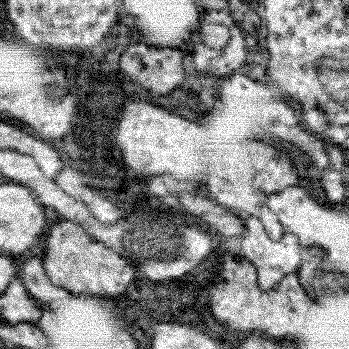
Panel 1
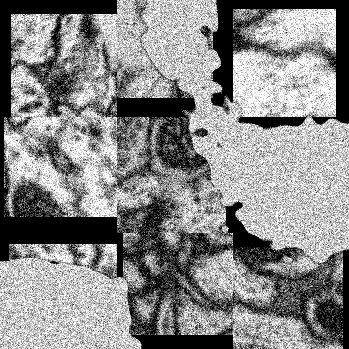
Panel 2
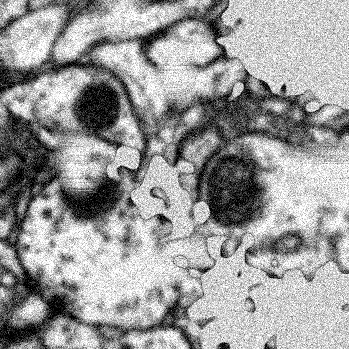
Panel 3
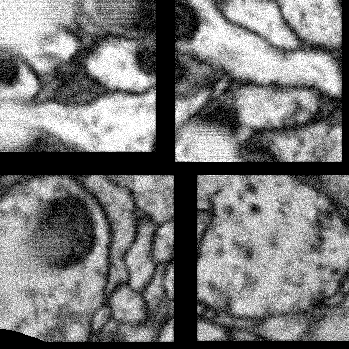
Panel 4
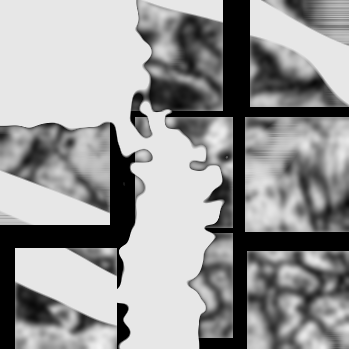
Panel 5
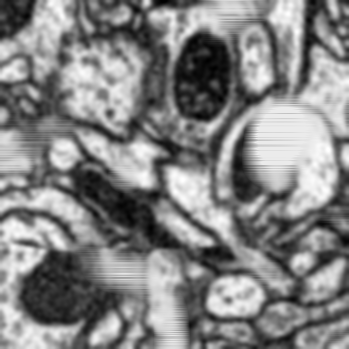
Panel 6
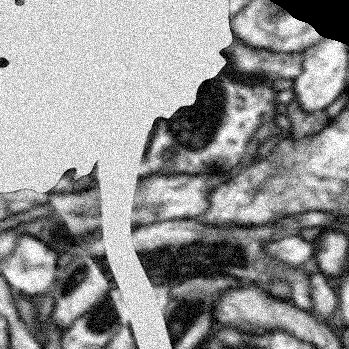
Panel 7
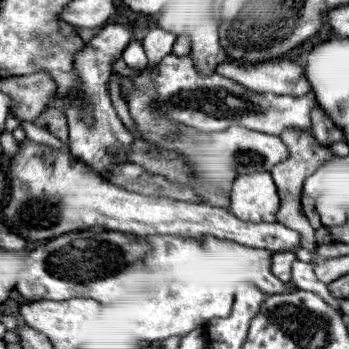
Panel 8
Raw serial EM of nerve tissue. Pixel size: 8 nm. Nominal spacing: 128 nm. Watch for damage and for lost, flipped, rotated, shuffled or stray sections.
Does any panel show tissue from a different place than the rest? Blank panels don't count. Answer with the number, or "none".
1

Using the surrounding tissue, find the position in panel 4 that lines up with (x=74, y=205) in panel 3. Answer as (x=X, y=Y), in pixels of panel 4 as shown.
(x=295, y=201)

